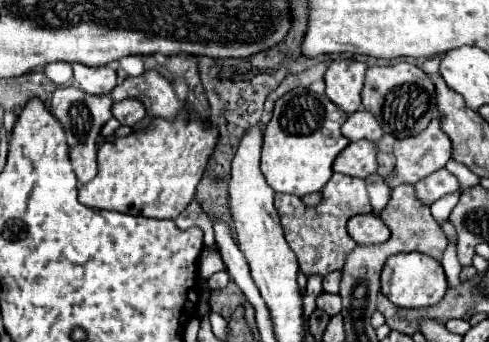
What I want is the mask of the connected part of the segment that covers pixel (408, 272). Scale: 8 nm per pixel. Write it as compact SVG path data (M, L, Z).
M397 253L387 259L381 273L381 293L397 307L429 307L443 299L447 291L445 271L439 261L423 253Z

